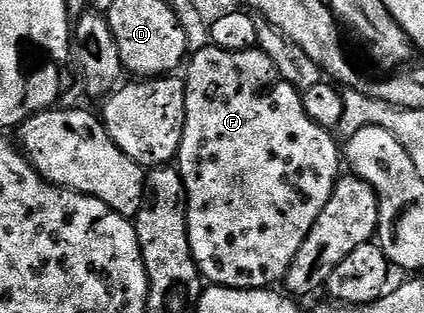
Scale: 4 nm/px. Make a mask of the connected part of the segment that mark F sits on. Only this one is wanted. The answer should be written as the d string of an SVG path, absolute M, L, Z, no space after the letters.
M209 46L193 53L185 65L184 83L186 85L186 113L184 114L184 130L180 150L176 157L176 167L186 187L186 221L188 222L188 238L192 258L201 272L203 281L220 288L270 288L277 282L285 281L288 270L292 266L292 258L304 246L304 238L308 238L308 230L320 218L320 210L328 206L328 198L332 198L334 188L340 179L340 144L333 140L331 133L321 128L305 113L302 92L284 80L273 65L272 58L255 46L233 52L230 49Z

